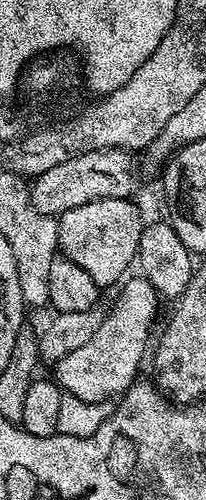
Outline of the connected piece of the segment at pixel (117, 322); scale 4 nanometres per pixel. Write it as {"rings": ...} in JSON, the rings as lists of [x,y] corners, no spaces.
{"rings":[[[144,276],[128,278],[111,309],[102,316],[101,323],[91,339],[64,356],[53,367],[53,379],[57,382],[65,377],[59,386],[68,395],[85,402],[99,402],[122,396],[138,377],[137,371],[143,359],[153,323],[159,311],[161,299],[154,287]]]}

